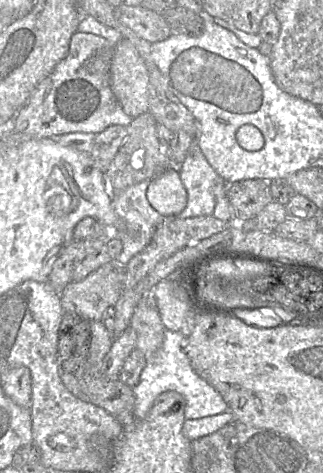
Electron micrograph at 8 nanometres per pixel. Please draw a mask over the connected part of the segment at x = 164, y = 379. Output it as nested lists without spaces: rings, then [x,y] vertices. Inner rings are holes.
[[[187,328],[175,332],[165,329],[161,348],[147,360],[146,366],[140,374],[138,384],[132,388],[135,395],[133,412],[137,421],[144,420],[155,399],[167,391],[177,392],[183,397],[185,401],[185,420],[214,416],[228,410],[228,406],[222,396],[192,369],[185,352],[186,345]]]

